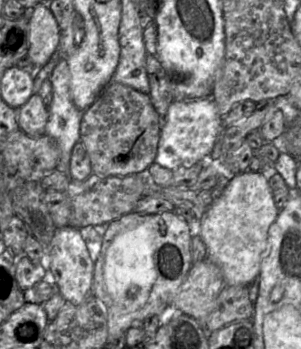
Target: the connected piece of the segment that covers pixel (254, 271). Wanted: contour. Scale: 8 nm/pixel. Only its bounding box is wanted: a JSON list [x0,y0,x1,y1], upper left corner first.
[198,170,280,286]

